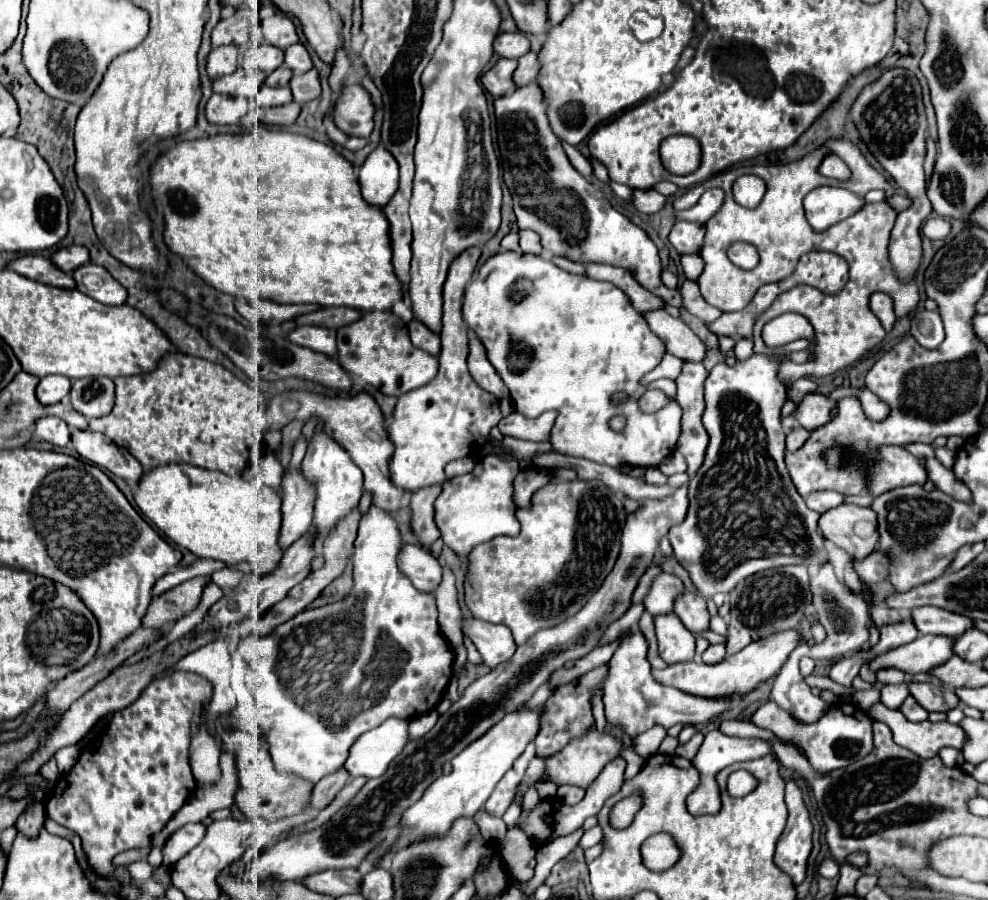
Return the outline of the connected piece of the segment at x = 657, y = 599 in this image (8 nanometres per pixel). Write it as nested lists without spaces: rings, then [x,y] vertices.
[[[661,572],[653,578],[647,596],[643,598],[643,606],[649,614],[669,614],[673,612],[673,600],[683,592],[683,582],[667,572]]]

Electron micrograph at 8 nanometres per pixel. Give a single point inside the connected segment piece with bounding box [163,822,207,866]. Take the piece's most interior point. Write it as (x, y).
(186, 838)

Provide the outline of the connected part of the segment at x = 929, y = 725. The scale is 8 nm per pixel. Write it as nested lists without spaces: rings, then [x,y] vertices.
[[[881,702],[869,710],[869,716],[885,722],[893,732],[895,744],[911,750],[919,758],[933,758],[941,748],[961,748],[961,742],[965,742],[965,732],[961,726],[929,720],[909,722],[899,710],[891,710]]]

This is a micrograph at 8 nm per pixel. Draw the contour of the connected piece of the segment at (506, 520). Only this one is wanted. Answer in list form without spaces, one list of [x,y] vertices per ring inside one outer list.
[[[483,458],[471,474],[451,478],[443,484],[439,498],[435,500],[435,524],[441,532],[441,540],[447,548],[459,556],[467,556],[477,544],[489,542],[497,536],[513,536],[519,532],[513,504],[513,478],[519,472],[517,462],[503,462],[499,458]]]

